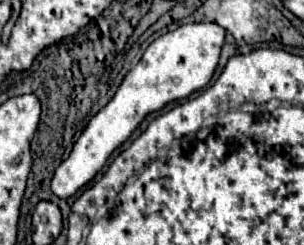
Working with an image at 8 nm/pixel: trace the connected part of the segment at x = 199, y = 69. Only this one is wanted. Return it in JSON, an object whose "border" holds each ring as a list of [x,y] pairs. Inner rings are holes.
{"border":[[[192,22],[156,38],[146,48],[140,62],[124,76],[114,98],[88,122],[70,156],[56,168],[52,178],[54,196],[70,198],[84,188],[102,170],[110,154],[130,138],[130,134],[150,112],[158,112],[166,104],[188,98],[192,92],[208,86],[220,60],[224,36],[226,30],[218,24]]]}

